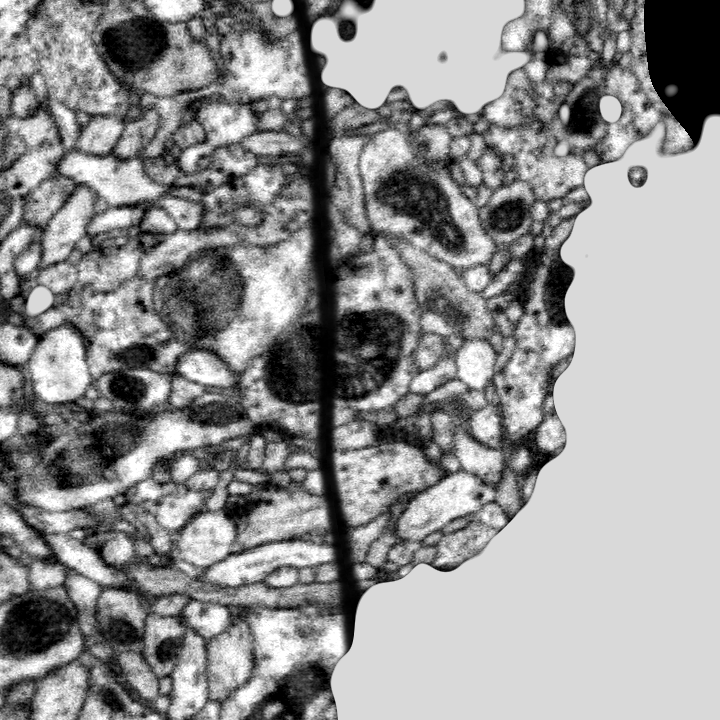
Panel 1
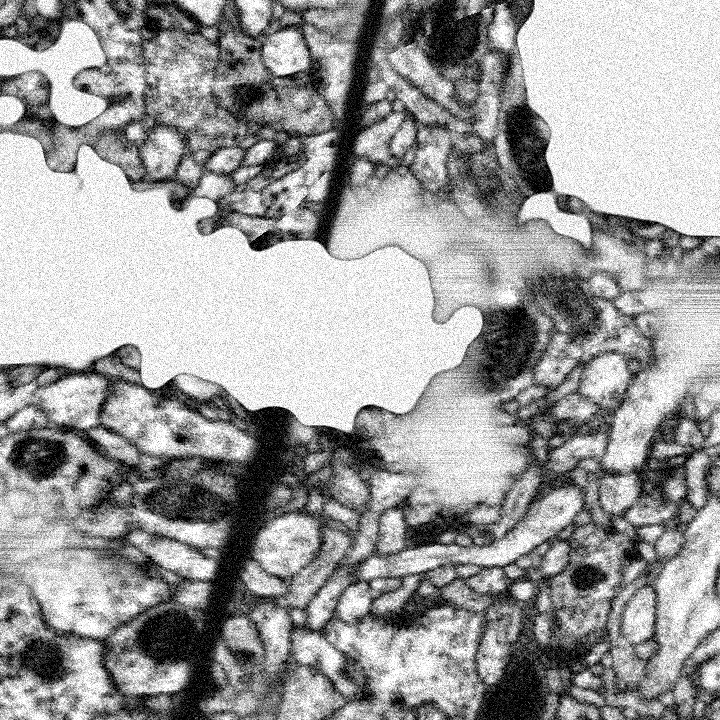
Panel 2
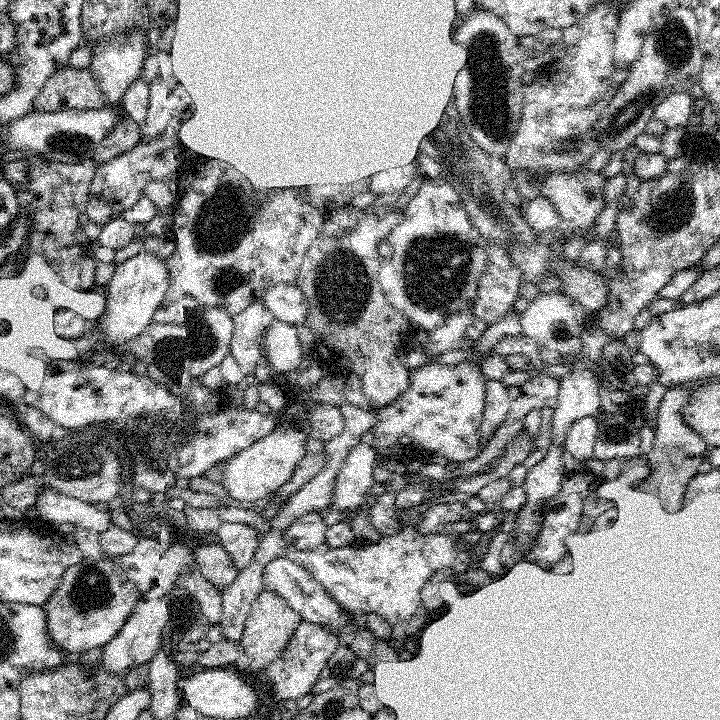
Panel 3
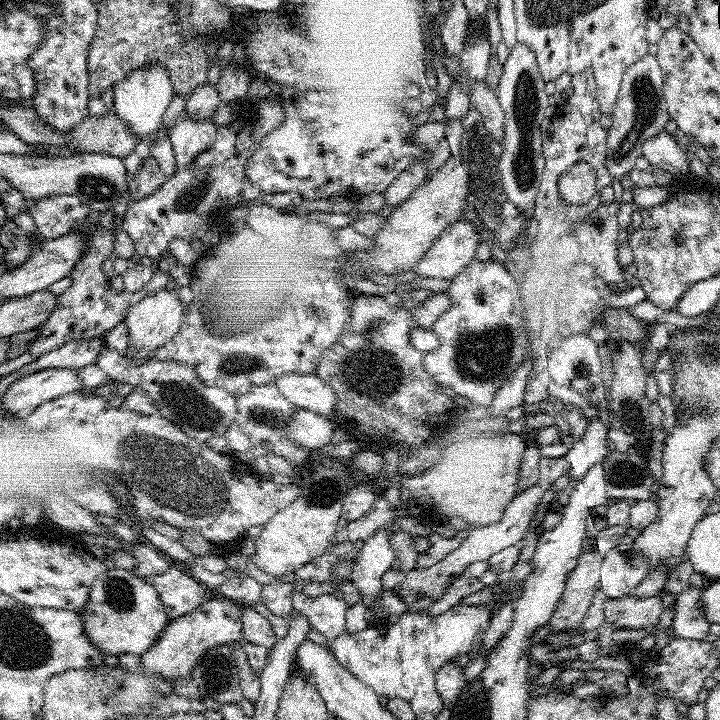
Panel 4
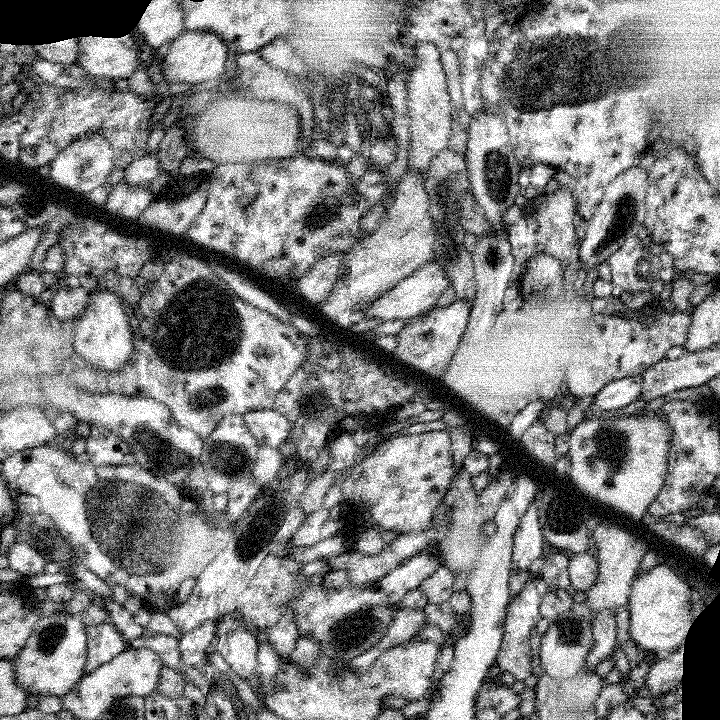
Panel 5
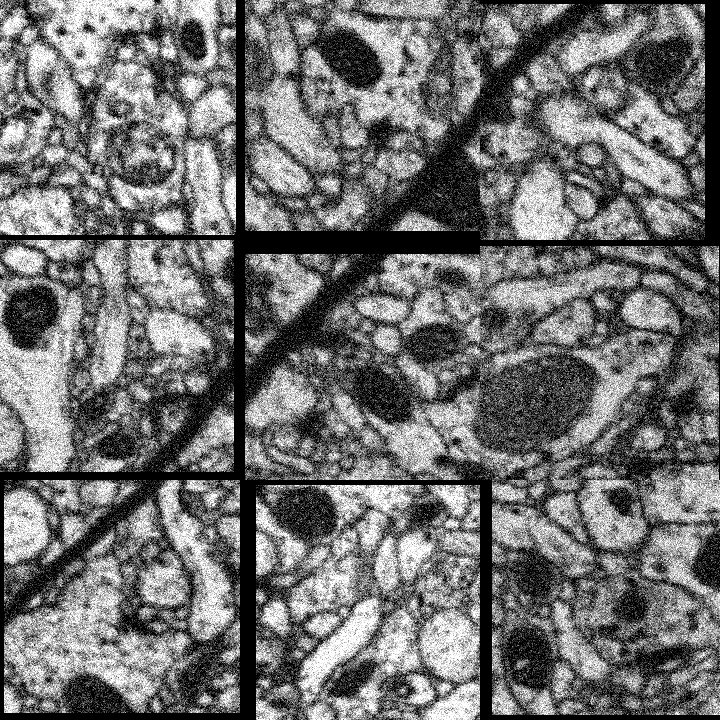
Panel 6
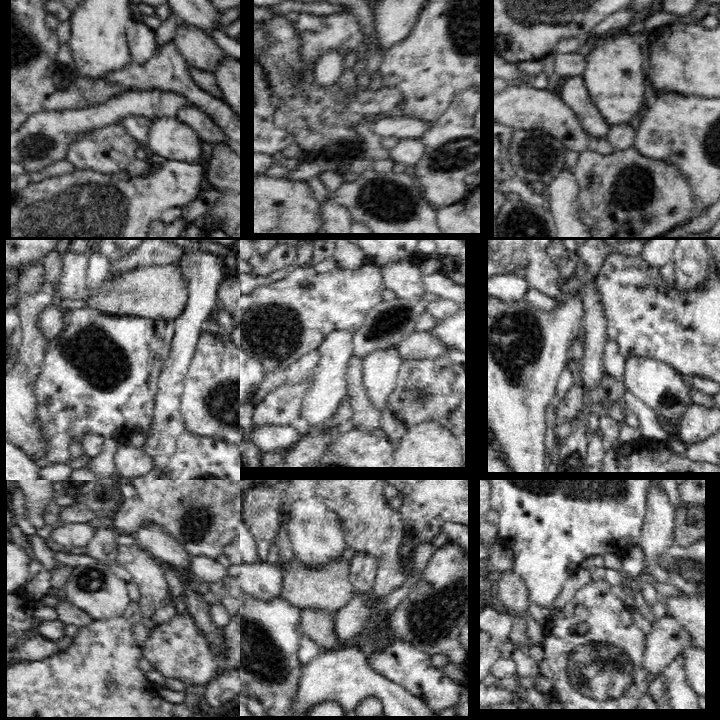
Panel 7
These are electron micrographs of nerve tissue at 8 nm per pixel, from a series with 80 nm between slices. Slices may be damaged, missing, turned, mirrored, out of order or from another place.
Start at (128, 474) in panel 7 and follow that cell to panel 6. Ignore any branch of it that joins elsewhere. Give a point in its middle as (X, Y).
(403, 166)

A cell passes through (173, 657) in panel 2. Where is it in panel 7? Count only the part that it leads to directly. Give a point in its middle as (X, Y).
(613, 71)

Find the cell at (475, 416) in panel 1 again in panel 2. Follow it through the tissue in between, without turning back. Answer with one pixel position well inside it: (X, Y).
(581, 446)

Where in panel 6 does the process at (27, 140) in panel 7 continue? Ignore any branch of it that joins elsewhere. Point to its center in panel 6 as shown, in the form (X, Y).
(501, 323)

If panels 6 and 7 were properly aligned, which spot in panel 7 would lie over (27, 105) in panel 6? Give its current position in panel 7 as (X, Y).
(486, 622)

